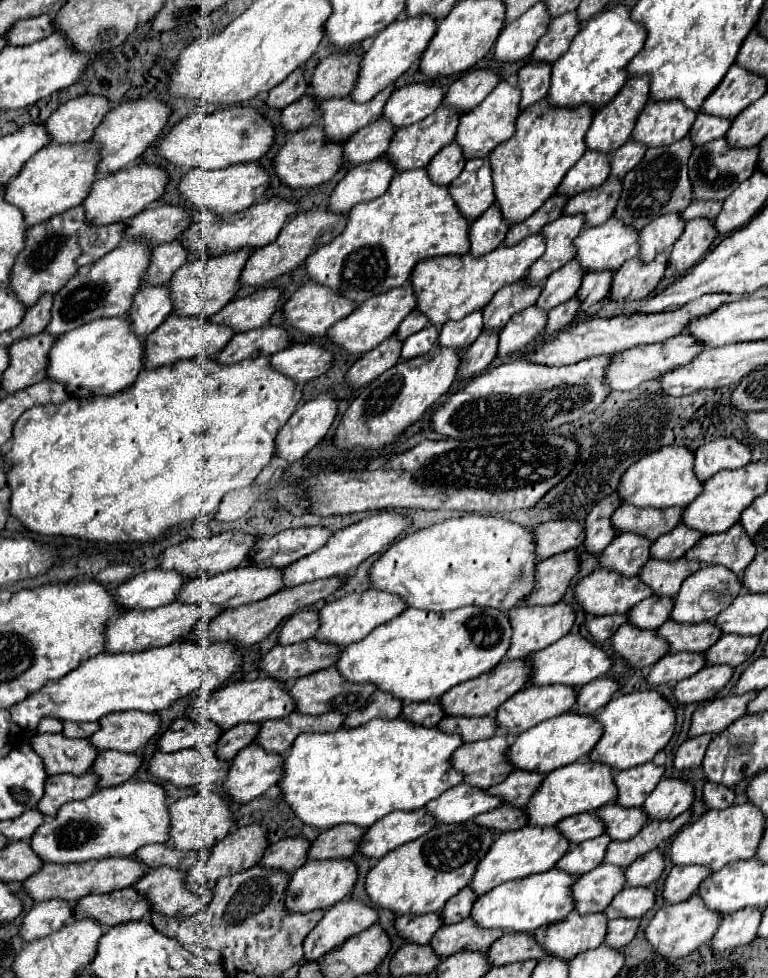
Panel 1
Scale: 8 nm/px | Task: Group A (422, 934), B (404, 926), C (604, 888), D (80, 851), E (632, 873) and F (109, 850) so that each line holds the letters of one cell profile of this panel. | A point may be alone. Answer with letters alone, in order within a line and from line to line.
A B
C
D F
E

